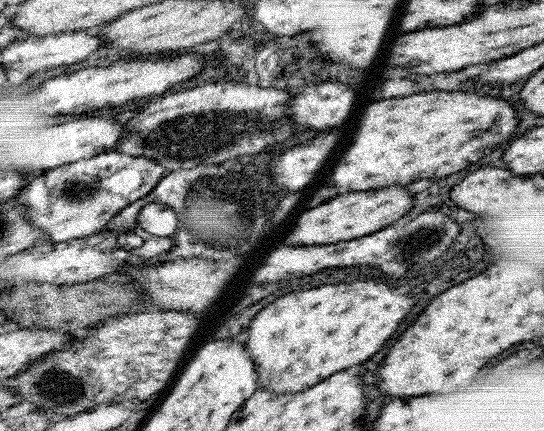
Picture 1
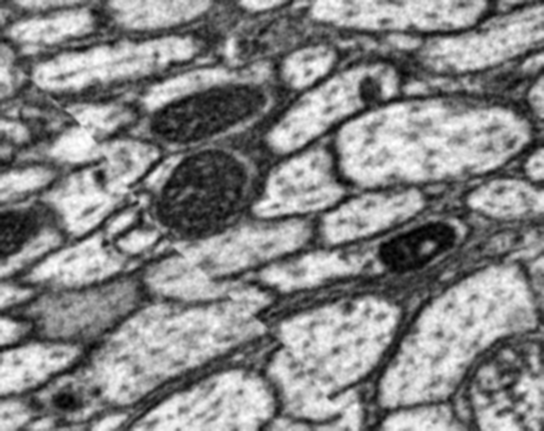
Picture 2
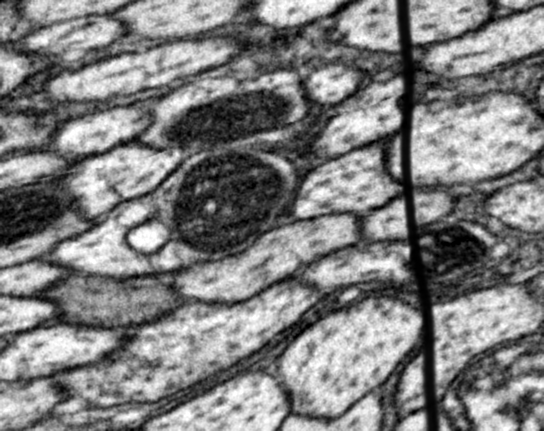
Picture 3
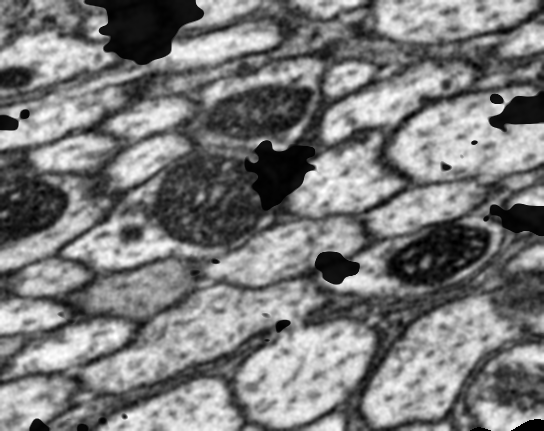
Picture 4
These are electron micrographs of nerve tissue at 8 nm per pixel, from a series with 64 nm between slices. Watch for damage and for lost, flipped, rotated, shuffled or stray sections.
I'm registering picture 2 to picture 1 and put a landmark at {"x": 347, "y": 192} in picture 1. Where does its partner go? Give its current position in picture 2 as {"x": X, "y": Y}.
{"x": 351, "y": 195}

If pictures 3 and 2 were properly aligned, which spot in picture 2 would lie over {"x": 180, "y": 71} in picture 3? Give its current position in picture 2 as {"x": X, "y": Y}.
{"x": 176, "y": 60}

